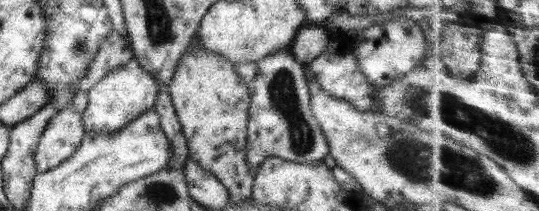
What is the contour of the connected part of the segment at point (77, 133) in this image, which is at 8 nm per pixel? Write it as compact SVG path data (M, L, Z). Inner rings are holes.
M72 108L61 109L57 115L53 115L41 134L34 156L38 173L55 169L61 161L73 155L81 145L84 129L82 115Z

